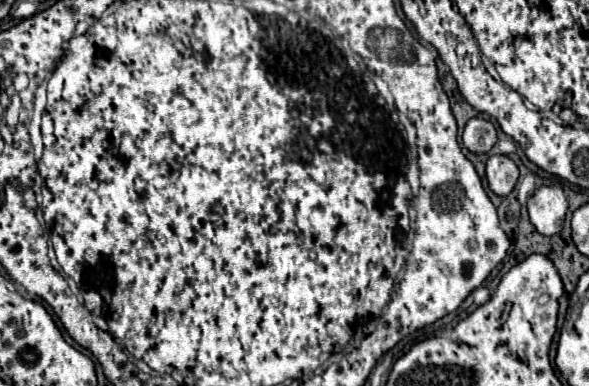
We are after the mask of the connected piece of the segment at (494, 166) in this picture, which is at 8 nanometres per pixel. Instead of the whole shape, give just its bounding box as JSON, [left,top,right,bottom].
[486,155,518,195]

